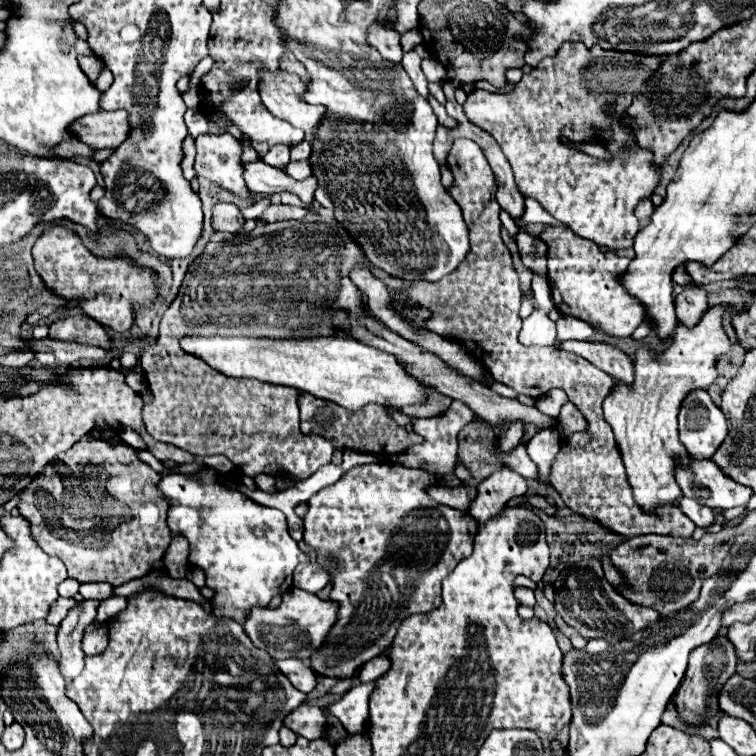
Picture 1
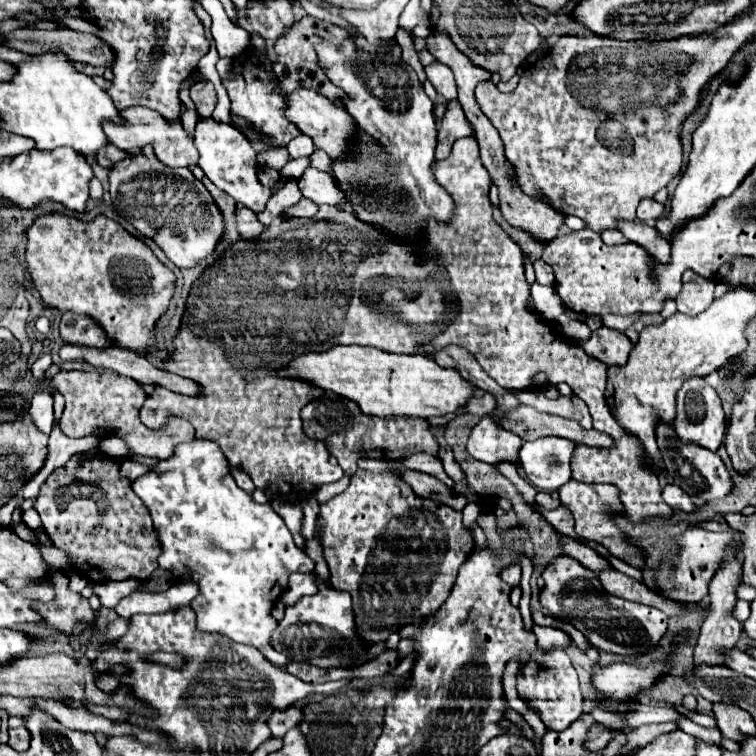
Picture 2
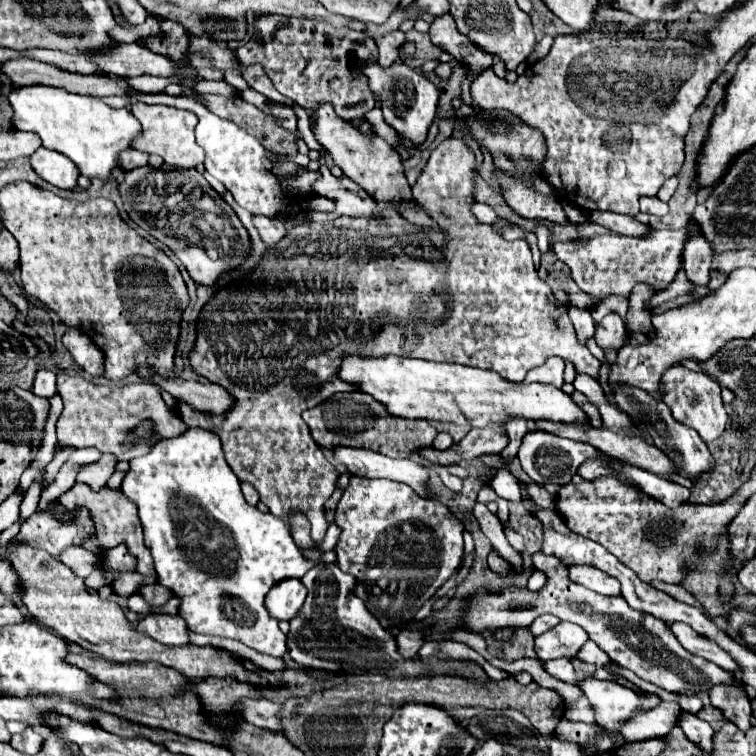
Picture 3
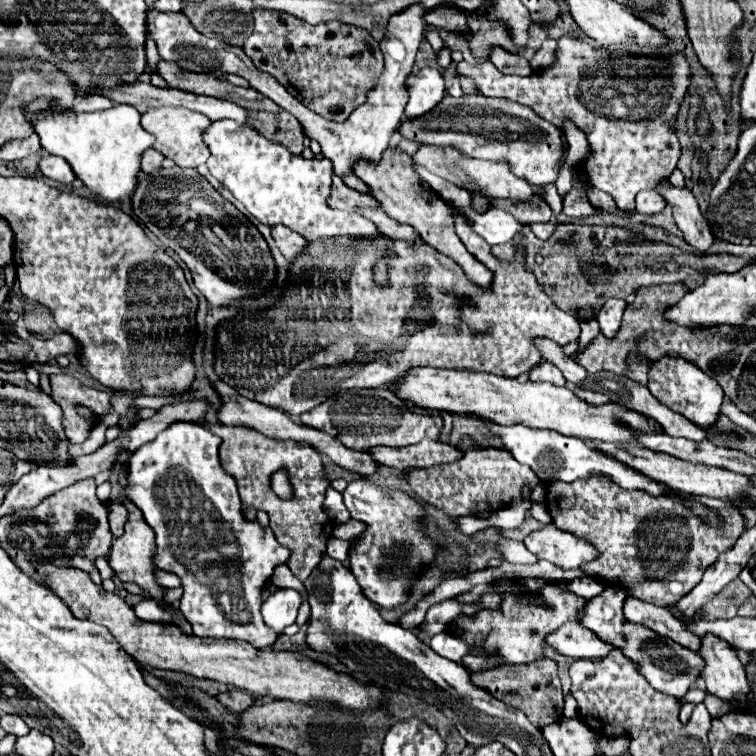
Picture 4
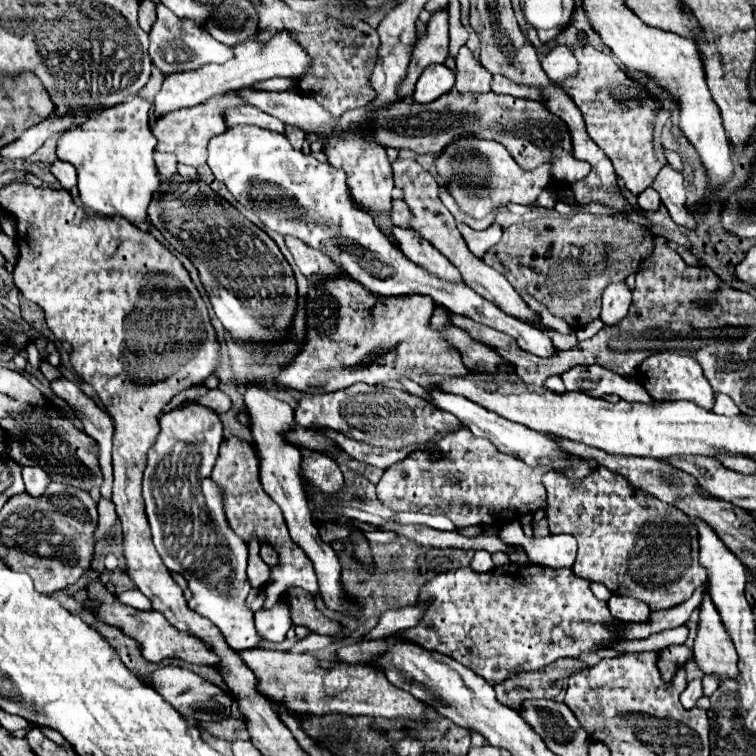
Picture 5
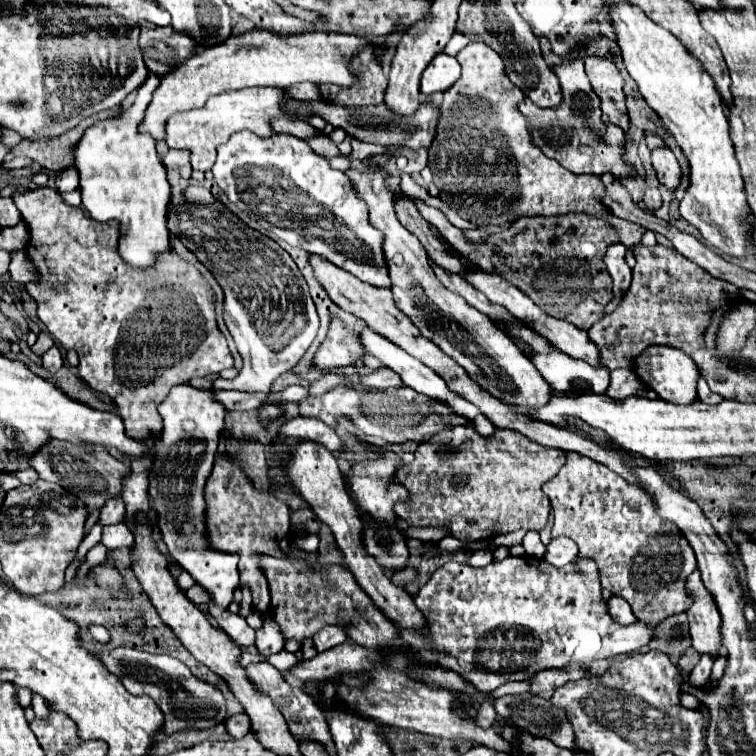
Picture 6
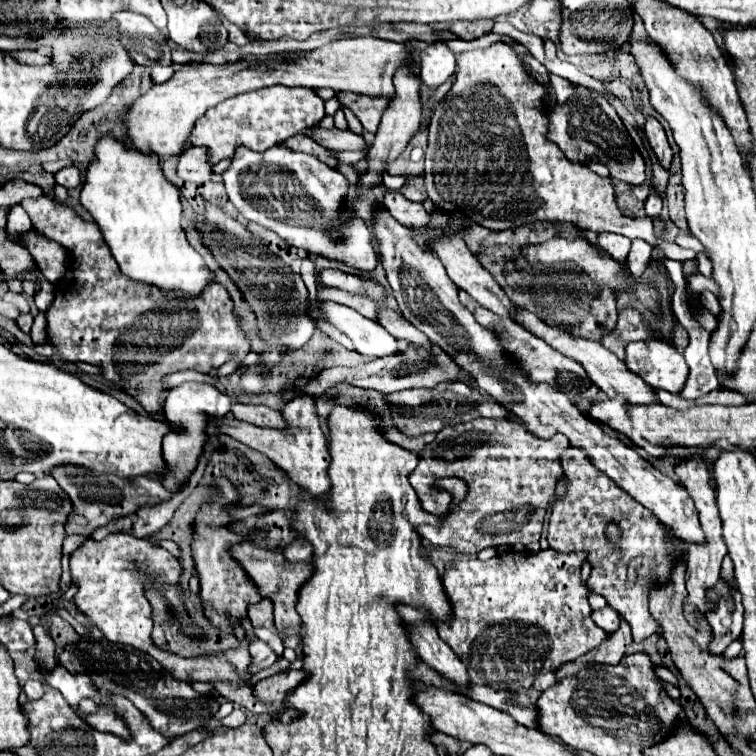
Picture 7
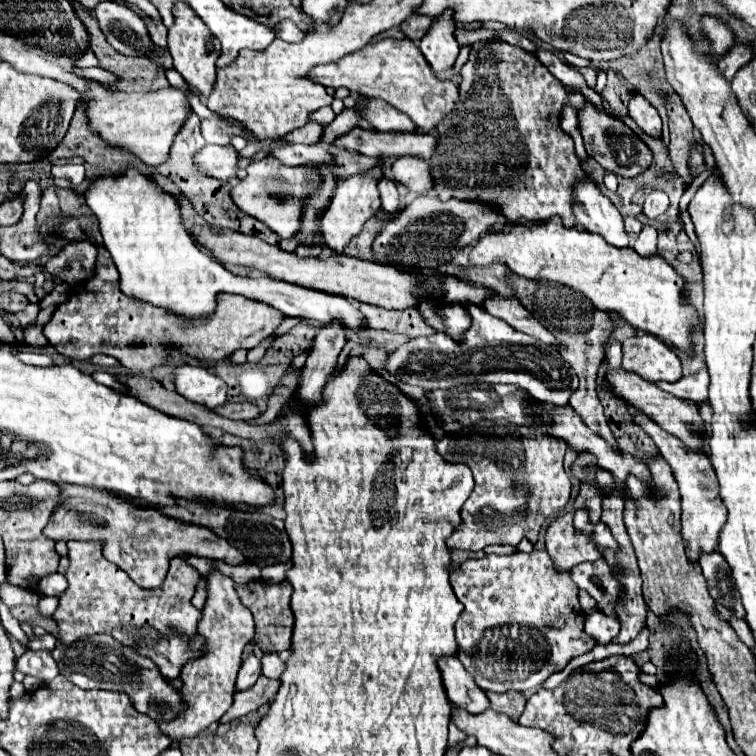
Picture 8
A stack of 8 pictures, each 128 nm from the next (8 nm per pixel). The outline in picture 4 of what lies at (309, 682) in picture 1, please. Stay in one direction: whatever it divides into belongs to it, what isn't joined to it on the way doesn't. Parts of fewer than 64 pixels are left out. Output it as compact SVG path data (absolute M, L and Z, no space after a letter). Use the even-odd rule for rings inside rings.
M176 422L172 424L168 430L160 432L152 442L144 444L142 448L138 448L132 456L130 456L130 462L128 462L128 488L126 488L126 498L136 506L140 508L146 524L154 530L154 536L156 536L156 552L154 552L154 562L160 570L166 570L166 572L174 572L178 578L180 578L180 584L182 584L182 598L180 598L180 610L182 614L186 616L186 620L192 624L192 630L196 636L200 638L236 638L236 640L244 640L248 644L252 644L254 648L268 648L268 646L274 646L278 642L278 632L274 632L272 628L268 628L262 620L262 614L260 614L260 606L262 606L262 586L270 580L274 568L278 564L286 564L288 558L290 558L290 550L286 546L282 546L270 528L262 528L258 524L258 520L248 520L244 516L244 508L242 508L242 502L240 502L240 494L238 494L238 488L236 488L236 480L232 480L232 476L228 472L222 470L220 466L220 460L218 460L218 446L220 446L220 438L214 436L210 430L206 428L200 428L198 424L192 424L192 422ZM330 537L327 542L326 553L334 560L344 562L348 558L348 548L352 546L352 542L346 540Z

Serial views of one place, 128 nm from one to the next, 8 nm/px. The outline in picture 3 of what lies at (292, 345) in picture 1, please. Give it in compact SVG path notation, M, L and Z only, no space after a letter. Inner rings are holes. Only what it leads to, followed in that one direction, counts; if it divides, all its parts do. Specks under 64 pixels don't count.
M354 352L354 354L342 356L338 378L346 384L352 384L358 392L370 394L376 402L380 402L386 408L388 414L398 416L398 418L436 420L436 422L452 422L452 424L460 424L460 426L470 426L470 428L472 426L482 428L482 426L488 426L490 422L504 426L508 422L508 418L520 416L528 422L554 420L554 422L562 422L562 424L588 426L584 412L572 402L572 398L568 394L564 394L562 390L558 390L554 386L526 384L526 382L512 384L512 382L496 376L496 372L460 366L460 364L440 364L440 362L428 362L428 360L416 360L416 358L400 358L394 354L374 358L374 356L362 356L362 354Z

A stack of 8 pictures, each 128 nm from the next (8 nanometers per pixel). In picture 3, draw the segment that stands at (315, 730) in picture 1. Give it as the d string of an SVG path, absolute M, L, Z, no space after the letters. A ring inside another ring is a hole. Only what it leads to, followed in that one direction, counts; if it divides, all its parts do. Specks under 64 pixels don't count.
M240 700L248 708L248 722L256 728L264 728L272 734L282 734L282 724L280 724L280 714L282 706L272 702L272 700Z

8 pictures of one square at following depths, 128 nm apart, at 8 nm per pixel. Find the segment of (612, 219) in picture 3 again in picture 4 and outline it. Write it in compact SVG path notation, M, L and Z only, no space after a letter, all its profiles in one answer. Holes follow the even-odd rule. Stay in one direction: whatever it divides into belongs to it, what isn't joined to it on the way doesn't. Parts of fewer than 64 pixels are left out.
M572 190L566 198L564 198L564 210L566 216L576 216L576 218L586 218L586 216L594 216L598 214L596 208L588 202L586 192L584 190Z

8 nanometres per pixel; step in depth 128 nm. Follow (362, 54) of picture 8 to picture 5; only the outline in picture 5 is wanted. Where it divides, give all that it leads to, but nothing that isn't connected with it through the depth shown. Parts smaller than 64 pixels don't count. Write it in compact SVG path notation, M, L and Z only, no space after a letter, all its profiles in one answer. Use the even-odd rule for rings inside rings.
M278 32L266 44L258 42L256 38L250 38L246 42L240 42L238 46L234 46L234 58L228 60L228 64L220 64L220 66L206 64L204 68L194 70L194 72L170 74L154 98L156 116L176 110L176 108L196 106L216 94L228 94L228 92L240 90L240 88L250 88L254 82L268 80L274 76L298 78L300 74L304 74L308 70L308 64L310 64L310 56L306 54L306 50L300 44L296 44L292 34L288 34L288 32Z

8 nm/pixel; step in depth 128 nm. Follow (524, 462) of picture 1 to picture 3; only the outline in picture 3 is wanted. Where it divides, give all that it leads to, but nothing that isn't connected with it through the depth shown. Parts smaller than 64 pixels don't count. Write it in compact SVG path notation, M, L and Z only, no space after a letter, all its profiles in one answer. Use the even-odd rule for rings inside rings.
M490 424L488 428L472 428L458 444L440 452L434 448L424 448L418 452L422 460L436 462L442 466L458 464L462 460L472 460L482 454L498 454L508 446L508 434L504 426Z

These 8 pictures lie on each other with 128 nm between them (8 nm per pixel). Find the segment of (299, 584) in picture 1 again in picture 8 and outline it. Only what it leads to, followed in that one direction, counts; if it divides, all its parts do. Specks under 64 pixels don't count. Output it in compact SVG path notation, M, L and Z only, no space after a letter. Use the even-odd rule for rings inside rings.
M250 654L240 670L238 670L238 680L236 680L236 690L244 690L244 688L250 688L252 684L256 684L260 676L260 658L256 654Z

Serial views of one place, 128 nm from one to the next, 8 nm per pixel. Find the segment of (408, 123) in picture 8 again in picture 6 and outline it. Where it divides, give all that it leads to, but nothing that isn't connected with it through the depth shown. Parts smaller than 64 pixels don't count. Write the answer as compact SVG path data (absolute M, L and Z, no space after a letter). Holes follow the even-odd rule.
M370 42L352 58L350 72L356 76L356 82L350 88L336 84L320 84L318 90L322 98L342 106L380 104L384 100L388 78L382 72L380 48L376 44Z

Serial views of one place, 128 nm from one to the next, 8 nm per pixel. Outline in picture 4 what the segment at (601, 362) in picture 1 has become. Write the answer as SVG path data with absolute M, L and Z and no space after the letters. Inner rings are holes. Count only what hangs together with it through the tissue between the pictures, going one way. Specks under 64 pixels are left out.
M612 298L608 300L608 304L604 304L604 308L598 312L598 322L600 322L600 330L606 338L614 338L616 332L620 330L620 322L622 322L622 314L624 314L626 302Z

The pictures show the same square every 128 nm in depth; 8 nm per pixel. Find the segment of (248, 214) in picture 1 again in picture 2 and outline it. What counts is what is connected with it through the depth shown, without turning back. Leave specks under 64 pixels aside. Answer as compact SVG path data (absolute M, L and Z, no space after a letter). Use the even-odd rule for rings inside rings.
M302 157L298 159L291 159L285 166L280 170L280 180L273 188L276 191L286 183L289 178L298 178L302 176L306 168L310 166L310 157Z

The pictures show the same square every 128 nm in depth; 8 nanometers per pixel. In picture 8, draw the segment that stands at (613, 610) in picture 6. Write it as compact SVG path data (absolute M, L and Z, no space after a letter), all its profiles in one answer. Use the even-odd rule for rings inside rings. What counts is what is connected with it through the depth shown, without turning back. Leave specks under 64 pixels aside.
M592 612L586 616L584 632L596 638L598 644L608 644L618 634L618 630L620 630L620 624L612 616L606 616L602 612Z

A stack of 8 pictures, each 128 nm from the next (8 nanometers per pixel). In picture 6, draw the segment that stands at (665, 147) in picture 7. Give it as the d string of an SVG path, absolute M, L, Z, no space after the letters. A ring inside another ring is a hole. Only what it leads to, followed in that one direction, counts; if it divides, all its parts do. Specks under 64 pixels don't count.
M668 148L652 150L652 166L656 170L658 182L664 184L668 190L676 190L680 186L682 168L672 150L668 150Z

